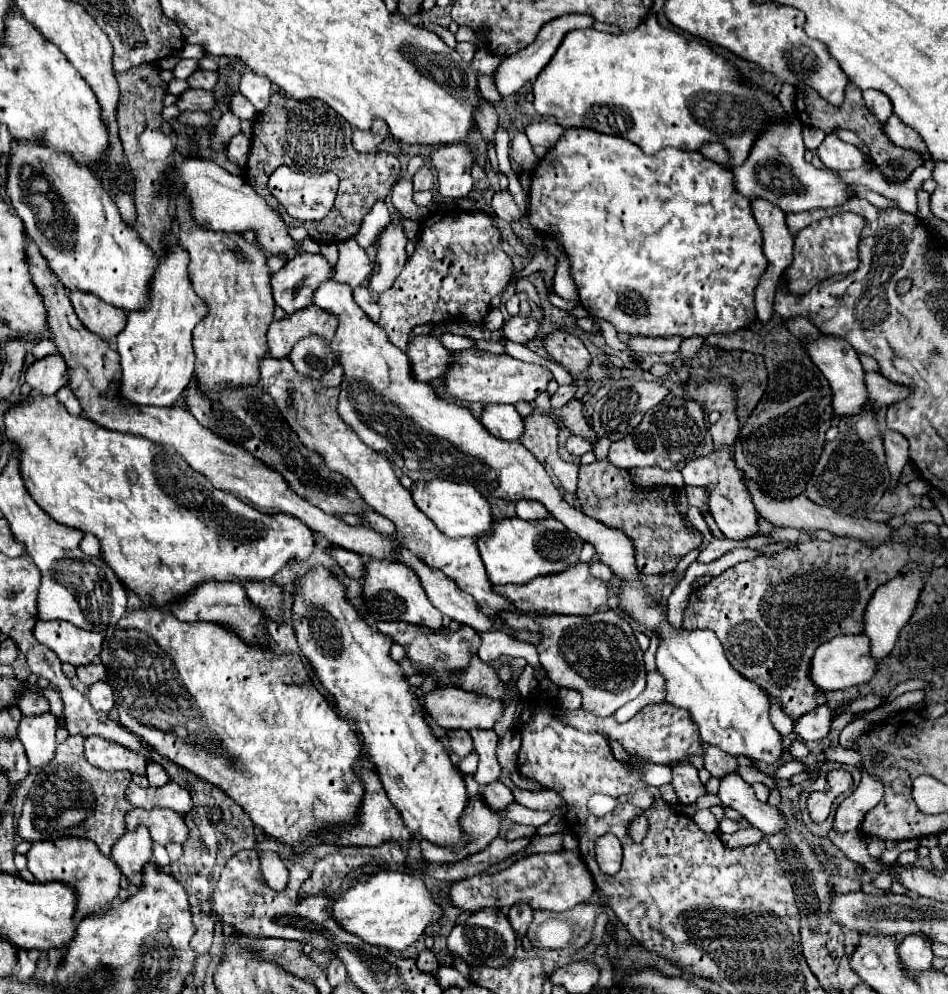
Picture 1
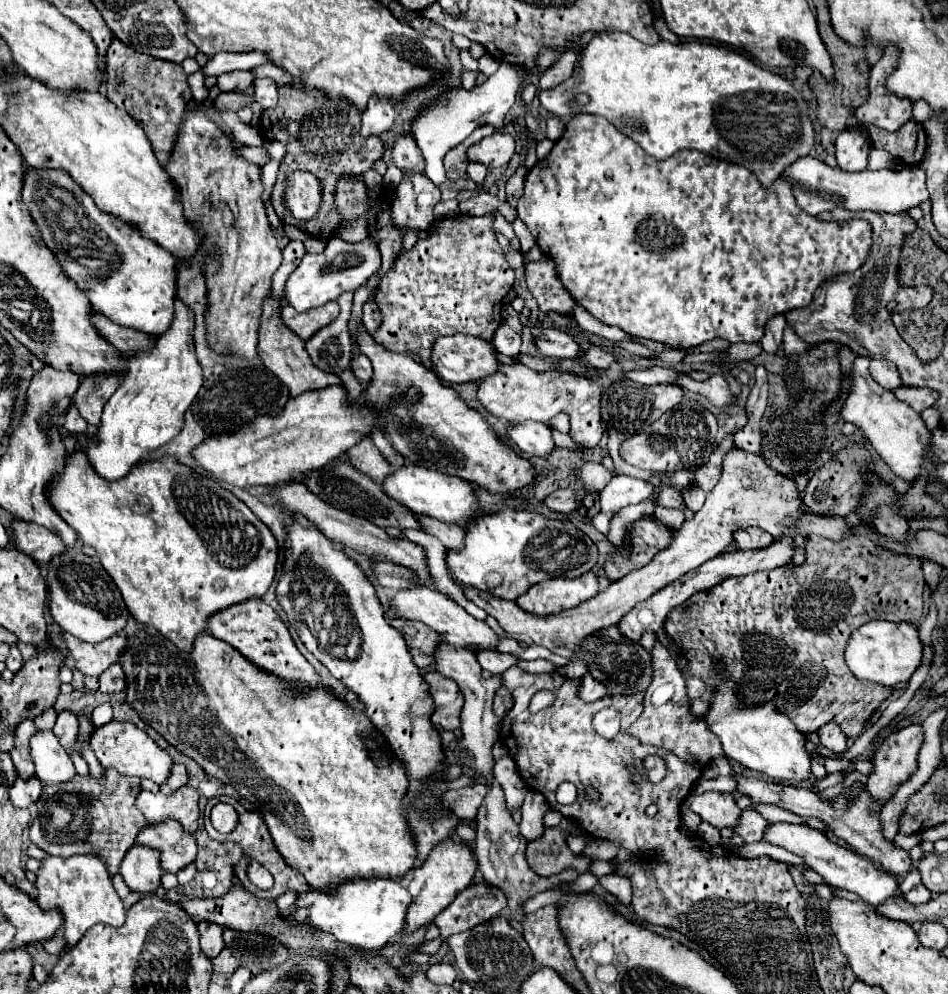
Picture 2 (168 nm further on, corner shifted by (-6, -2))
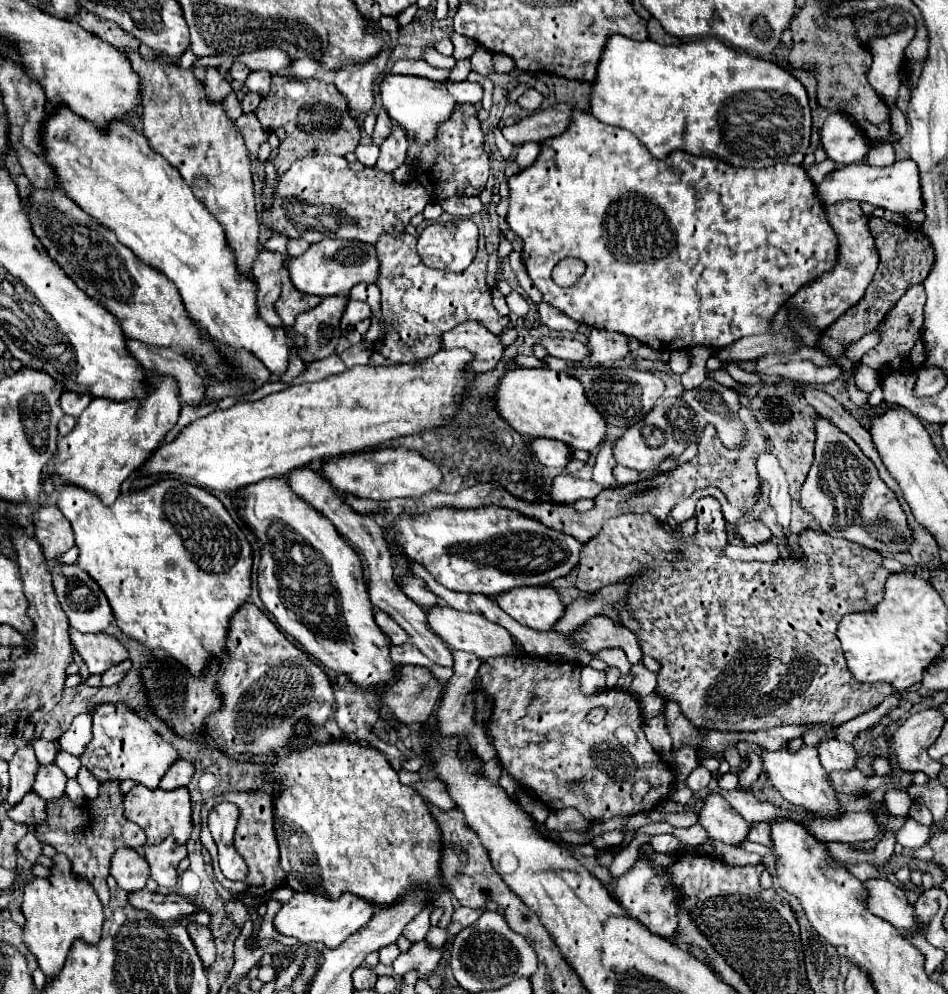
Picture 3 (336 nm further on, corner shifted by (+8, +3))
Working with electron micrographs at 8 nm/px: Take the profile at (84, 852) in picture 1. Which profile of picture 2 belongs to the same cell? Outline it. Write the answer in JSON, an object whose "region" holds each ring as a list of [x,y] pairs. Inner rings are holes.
{"region":[[[74,855],[74,857],[46,857],[42,861],[42,869],[36,873],[36,889],[38,889],[38,905],[44,911],[60,911],[64,919],[64,939],[68,947],[74,947],[82,935],[96,923],[104,923],[110,927],[124,925],[124,907],[118,897],[112,879],[106,871],[106,865],[92,855]]]}

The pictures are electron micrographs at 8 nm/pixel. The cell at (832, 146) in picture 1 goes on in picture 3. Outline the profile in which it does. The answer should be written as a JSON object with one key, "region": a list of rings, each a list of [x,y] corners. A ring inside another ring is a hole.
{"region":[[[840,112],[826,118],[820,130],[820,140],[828,158],[834,160],[838,166],[856,164],[864,160],[870,150],[870,142],[864,132],[856,126],[854,120]]]}

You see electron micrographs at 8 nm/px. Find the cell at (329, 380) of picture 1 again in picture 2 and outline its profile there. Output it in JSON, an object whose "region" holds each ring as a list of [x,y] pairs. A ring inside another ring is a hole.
{"region":[[[360,353],[360,355],[352,361],[352,371],[354,371],[356,379],[358,379],[362,385],[366,385],[366,383],[372,379],[372,363],[370,363],[370,359]]]}

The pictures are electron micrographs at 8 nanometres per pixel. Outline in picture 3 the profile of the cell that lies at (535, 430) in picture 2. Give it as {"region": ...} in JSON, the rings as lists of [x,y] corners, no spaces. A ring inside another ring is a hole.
{"region":[[[528,438],[528,450],[544,466],[560,468],[560,470],[564,470],[568,454],[570,454],[564,442],[556,442],[552,438]]]}

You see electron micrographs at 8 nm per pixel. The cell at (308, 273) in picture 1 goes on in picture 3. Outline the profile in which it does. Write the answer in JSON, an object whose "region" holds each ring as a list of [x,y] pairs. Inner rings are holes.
{"region":[[[322,240],[312,244],[302,256],[284,254],[284,268],[290,274],[296,290],[314,296],[340,296],[348,294],[350,288],[358,282],[376,282],[378,276],[378,256],[376,248],[364,242],[352,240]]]}

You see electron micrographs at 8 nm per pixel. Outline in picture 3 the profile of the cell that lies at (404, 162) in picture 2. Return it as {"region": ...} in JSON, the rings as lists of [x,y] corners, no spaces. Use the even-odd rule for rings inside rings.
{"region":[[[380,110],[378,120],[376,120],[376,128],[374,128],[374,144],[380,146],[384,142],[384,138],[388,138],[388,134],[392,134],[392,120],[384,110]]]}

